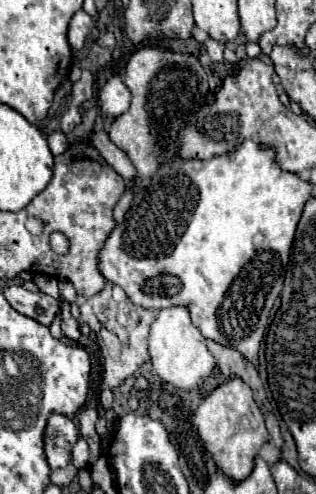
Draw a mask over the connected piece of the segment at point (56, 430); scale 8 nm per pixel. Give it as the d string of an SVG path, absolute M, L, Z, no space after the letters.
M52 414L48 418L46 434L44 434L44 448L48 456L48 464L52 470L66 468L72 460L72 446L78 440L78 428L72 418L62 414Z

